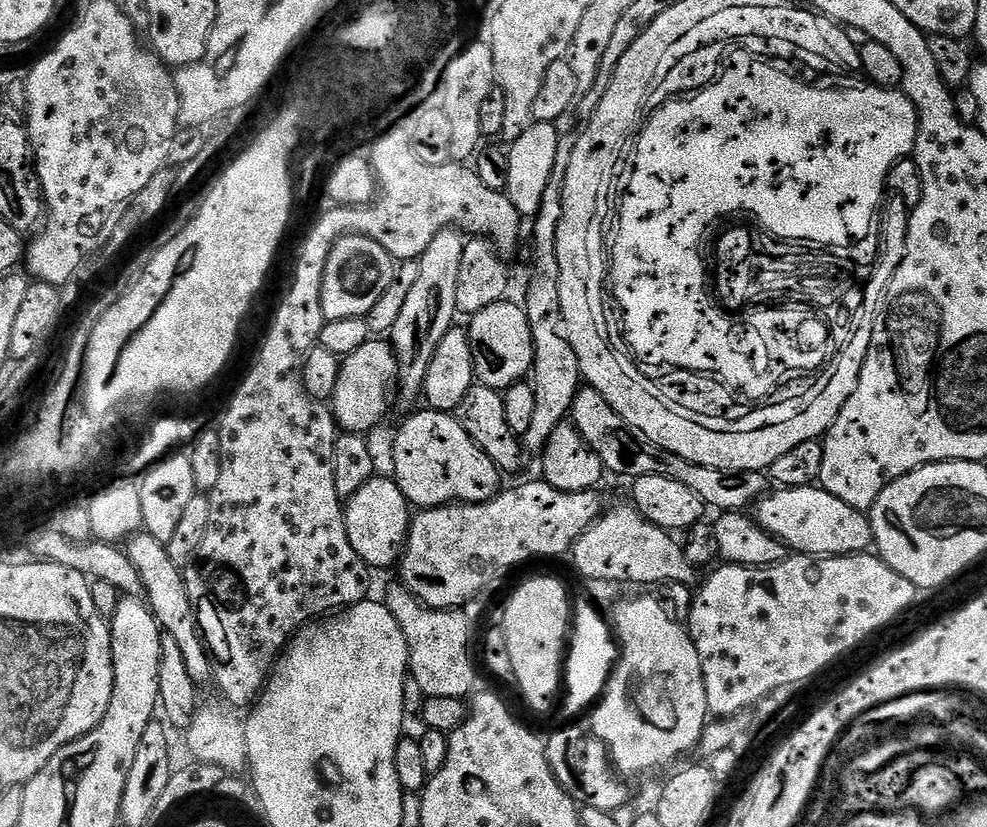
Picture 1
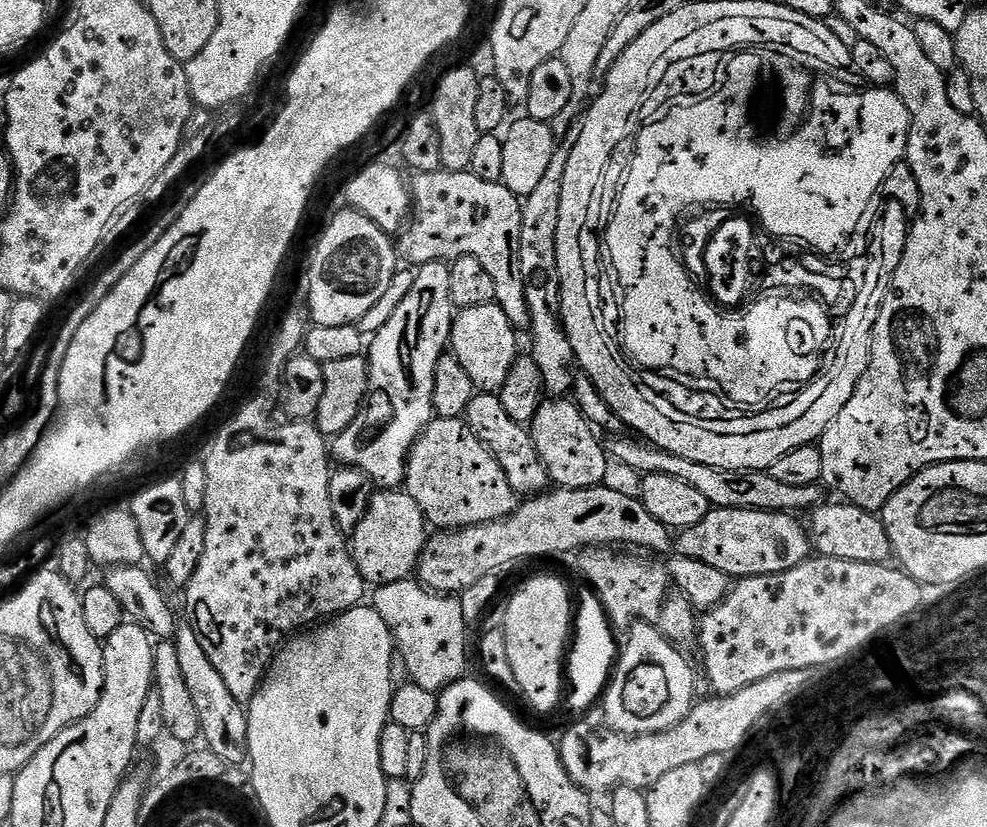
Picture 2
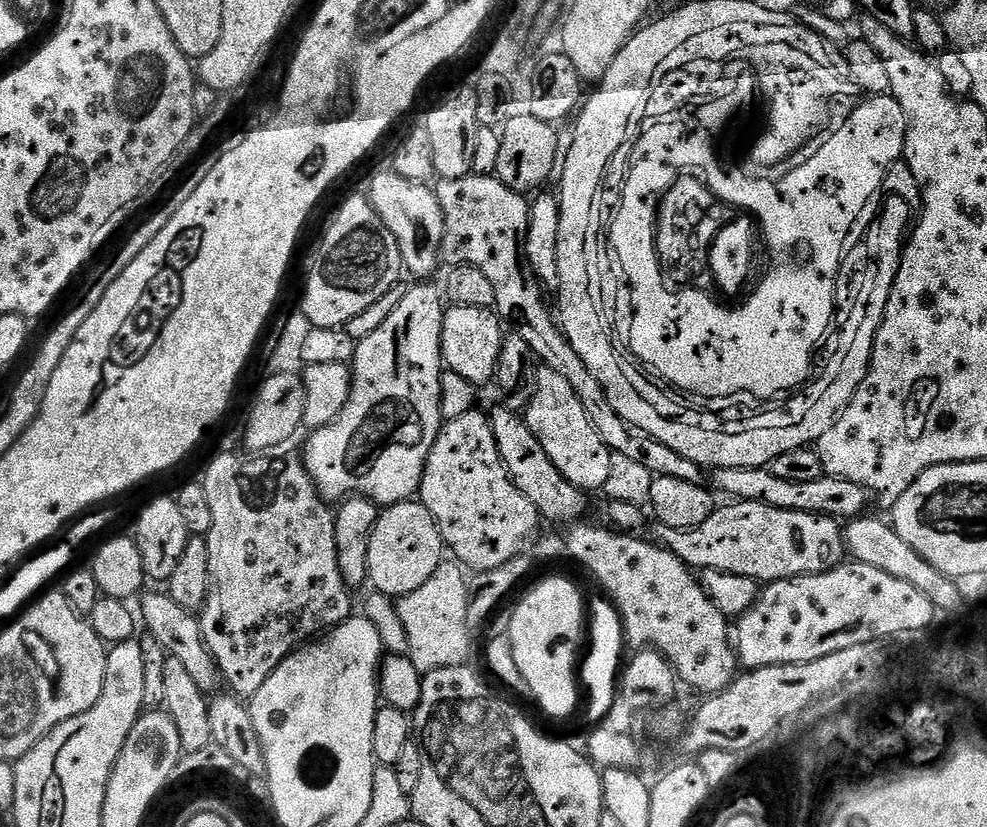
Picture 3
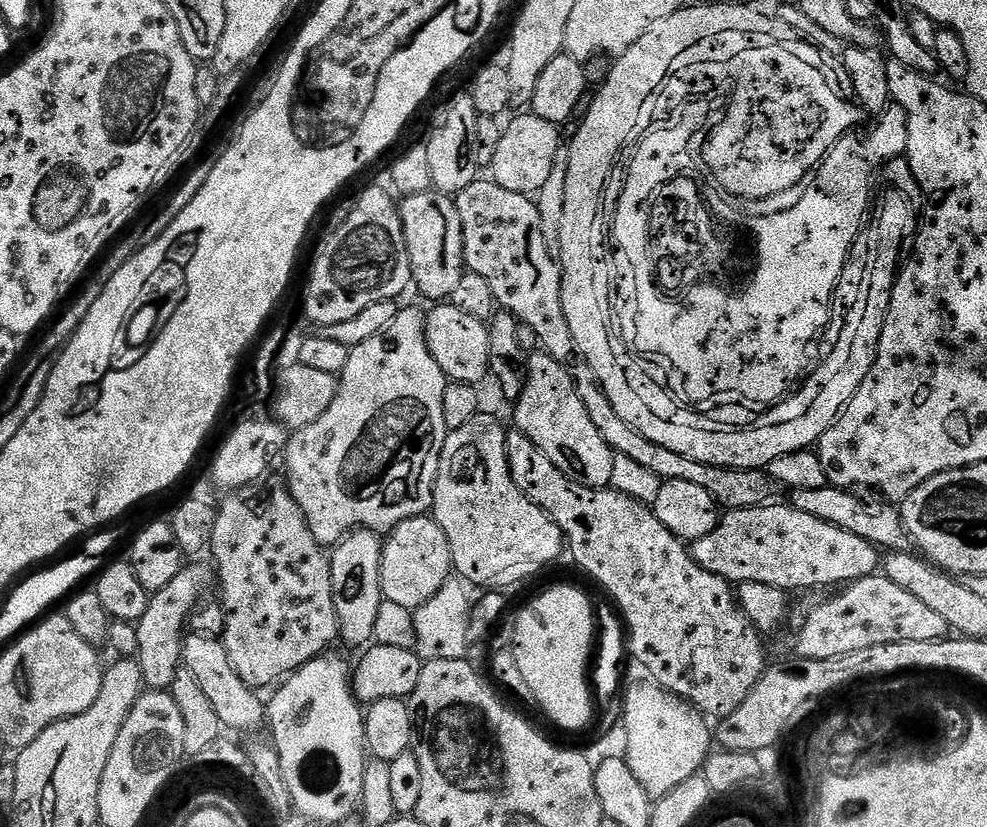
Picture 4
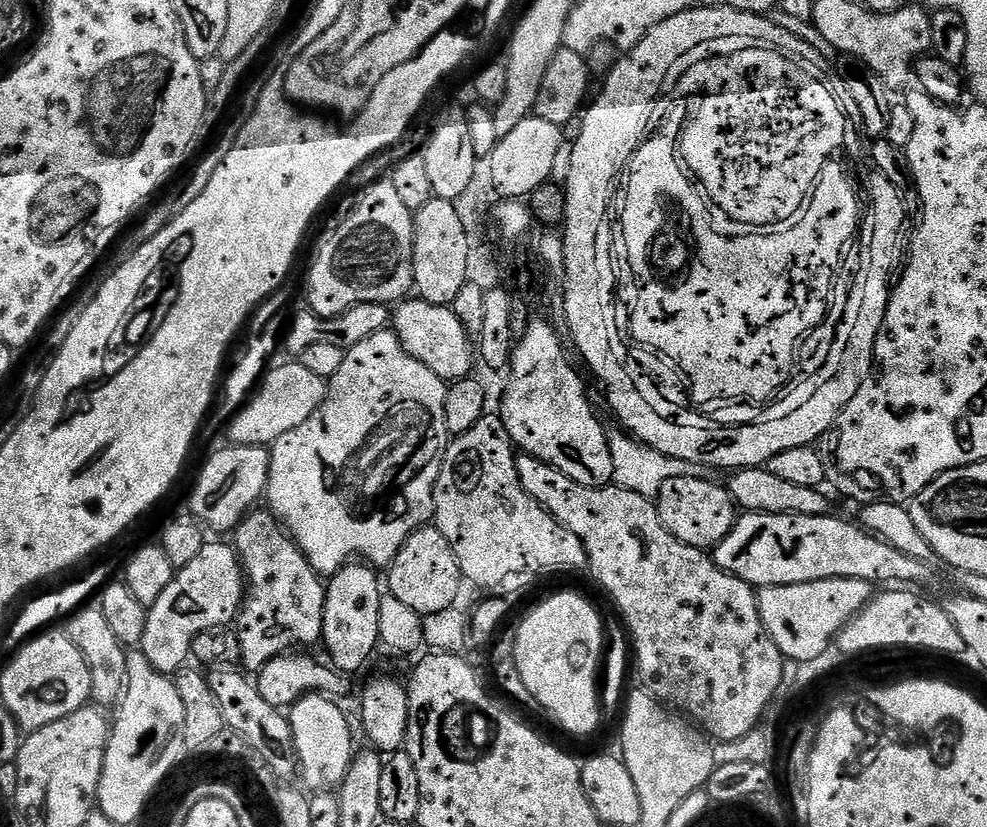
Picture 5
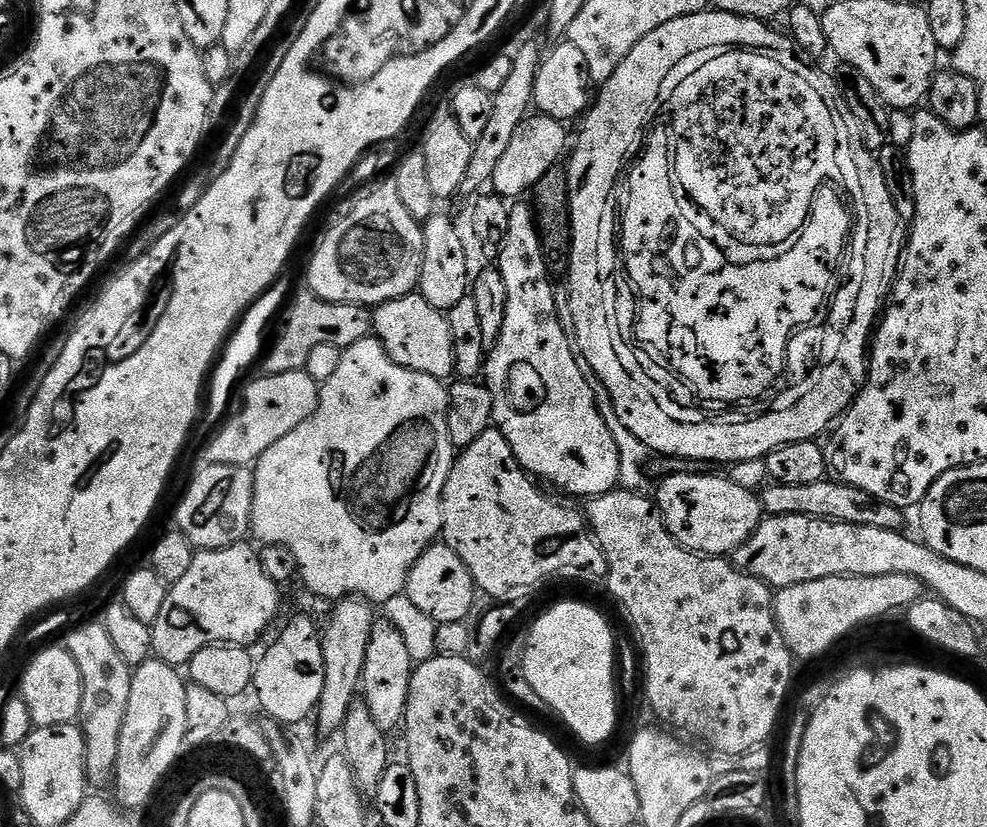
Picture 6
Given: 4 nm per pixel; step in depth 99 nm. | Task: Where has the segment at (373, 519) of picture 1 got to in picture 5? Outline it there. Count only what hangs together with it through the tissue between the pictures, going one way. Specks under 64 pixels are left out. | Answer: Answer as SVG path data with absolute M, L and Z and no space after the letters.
M434 526L418 529L393 558L387 572L386 588L390 595L398 598L398 602L405 606L410 606L410 610L422 617L438 614L459 601L456 599L460 596L462 577L458 558L454 558L450 542L446 542L446 538L442 538L442 534Z

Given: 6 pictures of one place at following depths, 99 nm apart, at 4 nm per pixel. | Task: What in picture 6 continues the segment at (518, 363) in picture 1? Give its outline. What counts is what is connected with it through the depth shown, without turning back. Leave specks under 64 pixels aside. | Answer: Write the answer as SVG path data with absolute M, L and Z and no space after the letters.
M409 294L397 300L387 300L385 304L375 305L372 312L372 330L377 340L384 345L386 354L398 366L406 366L406 370L414 370L418 374L430 374L430 378L438 378L442 381L449 379L455 373L454 366L454 346L452 345L452 335L445 313L434 310L426 298L419 294Z

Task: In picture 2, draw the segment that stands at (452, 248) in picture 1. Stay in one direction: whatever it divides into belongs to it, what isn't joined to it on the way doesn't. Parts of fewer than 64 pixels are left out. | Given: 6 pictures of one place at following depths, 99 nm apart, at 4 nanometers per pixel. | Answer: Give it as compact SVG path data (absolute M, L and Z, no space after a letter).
M444 262L421 264L415 269L414 286L410 286L410 294L406 294L398 310L394 310L390 322L386 322L386 326L382 326L382 330L378 330L367 345L368 390L364 394L364 404L354 422L350 422L350 426L346 426L346 430L342 430L342 434L331 441L330 452L337 461L340 459L341 465L357 468L372 477L373 485L381 489L396 490L405 483L410 450L424 433L424 427L434 418L434 370L452 339L453 319L449 265Z

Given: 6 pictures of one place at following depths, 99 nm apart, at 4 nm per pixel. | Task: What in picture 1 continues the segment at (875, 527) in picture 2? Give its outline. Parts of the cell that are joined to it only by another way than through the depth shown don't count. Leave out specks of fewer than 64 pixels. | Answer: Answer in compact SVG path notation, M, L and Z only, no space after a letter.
M777 487L772 491L760 497L754 508L754 519L793 553L806 556L855 556L873 547L871 519L854 506L846 506L842 498L834 498L834 494L824 488Z

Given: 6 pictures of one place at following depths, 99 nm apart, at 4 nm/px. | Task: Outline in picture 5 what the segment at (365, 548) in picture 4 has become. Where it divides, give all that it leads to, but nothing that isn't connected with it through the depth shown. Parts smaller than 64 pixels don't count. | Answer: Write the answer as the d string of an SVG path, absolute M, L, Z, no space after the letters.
M349 562L327 581L324 594L324 634L322 648L328 651L331 667L340 674L355 674L372 656L380 644L378 634L378 606L382 595L382 580L376 577L377 569L364 562Z

